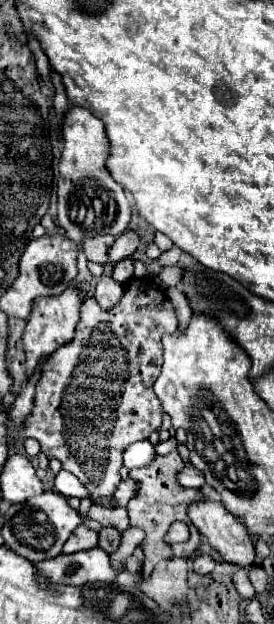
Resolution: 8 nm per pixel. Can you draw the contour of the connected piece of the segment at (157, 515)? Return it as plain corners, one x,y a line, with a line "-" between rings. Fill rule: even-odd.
177,450
169,452
167,456
157,456
157,460
143,468
143,470
131,470
129,472
129,478
137,482
137,494
129,500
127,504
127,514
129,514
129,522
131,526
137,526
145,532
145,538
141,542
141,550
145,554
145,560
143,560
143,574
151,576
155,564
159,560
169,560
173,556
181,556
181,558
189,558
191,554
197,552
199,544
201,544
201,534
199,530
195,530
193,522
189,520
189,514
187,514
187,508
191,506
191,502
199,502
203,500
203,492
201,490
191,490
191,488
183,488
177,484
177,474
179,470
183,468
183,460
179,456
-
175,520
181,520
189,526
189,540
183,542
183,544
167,544
165,542
165,534
169,530
169,526
175,522

